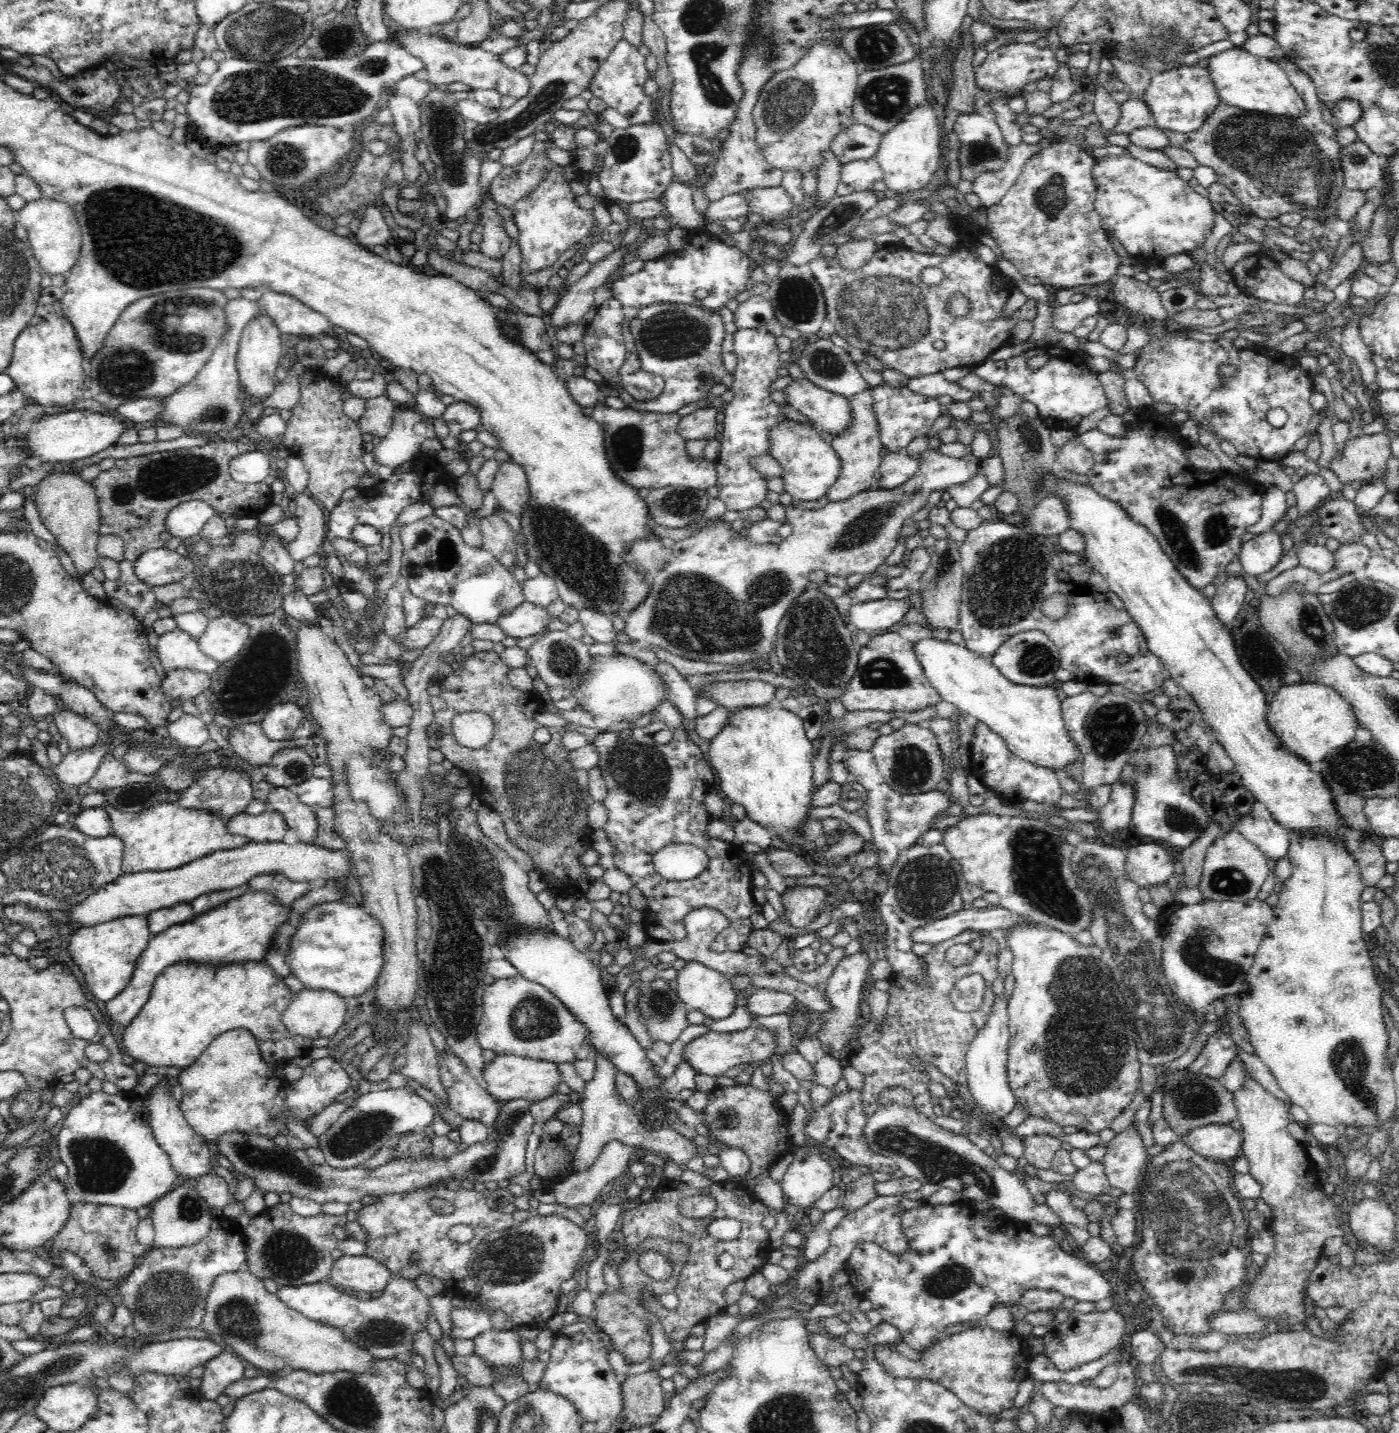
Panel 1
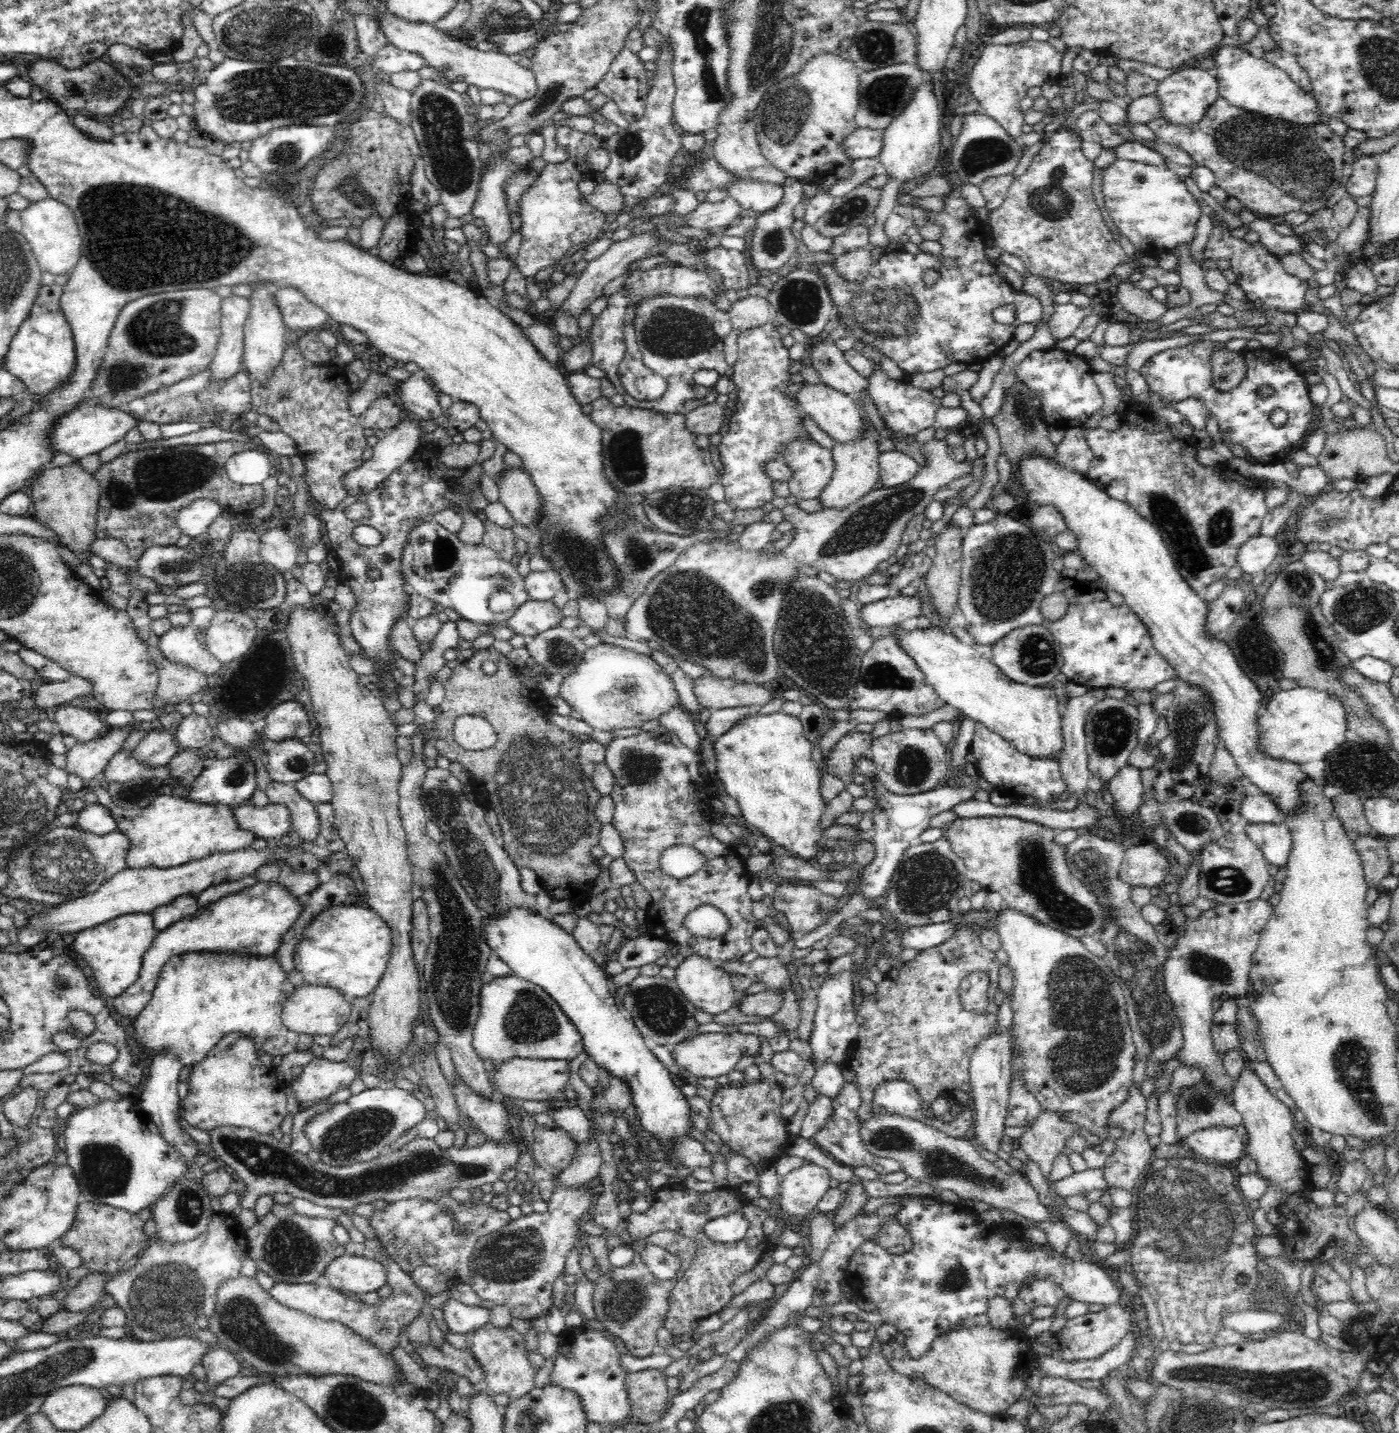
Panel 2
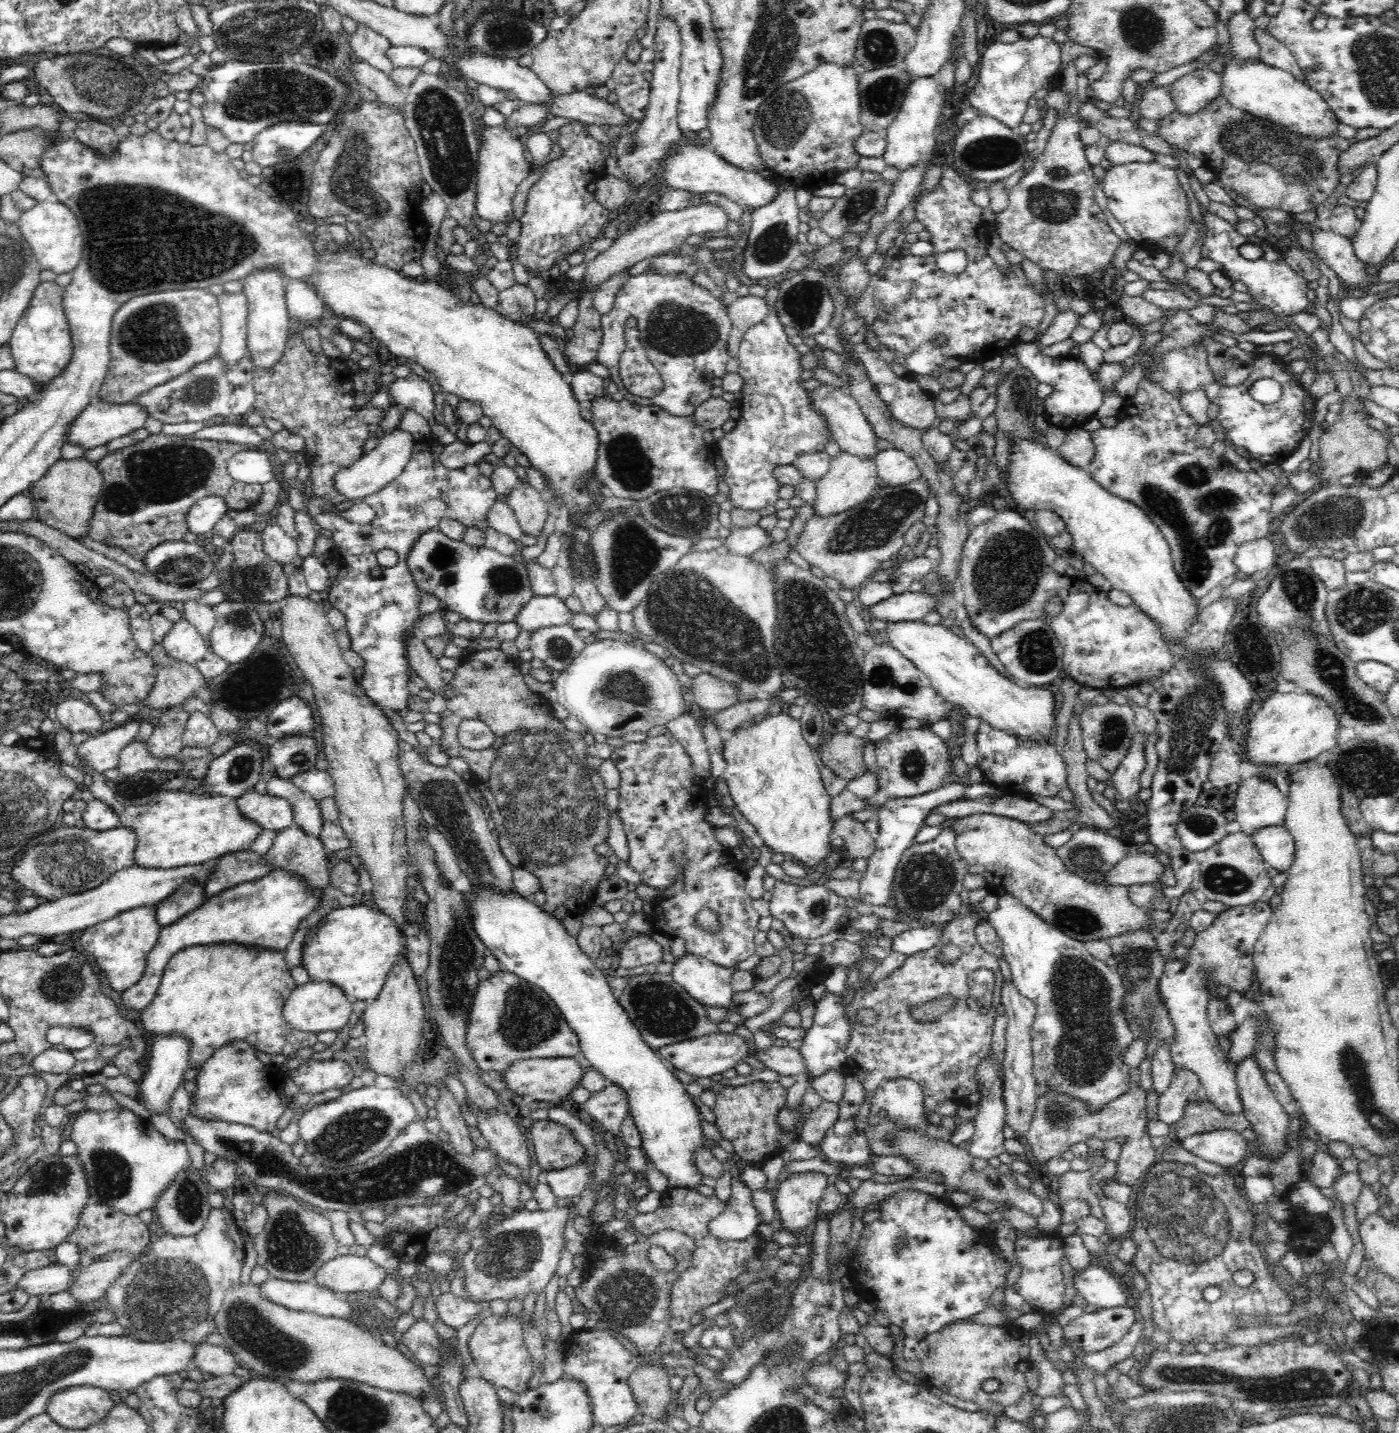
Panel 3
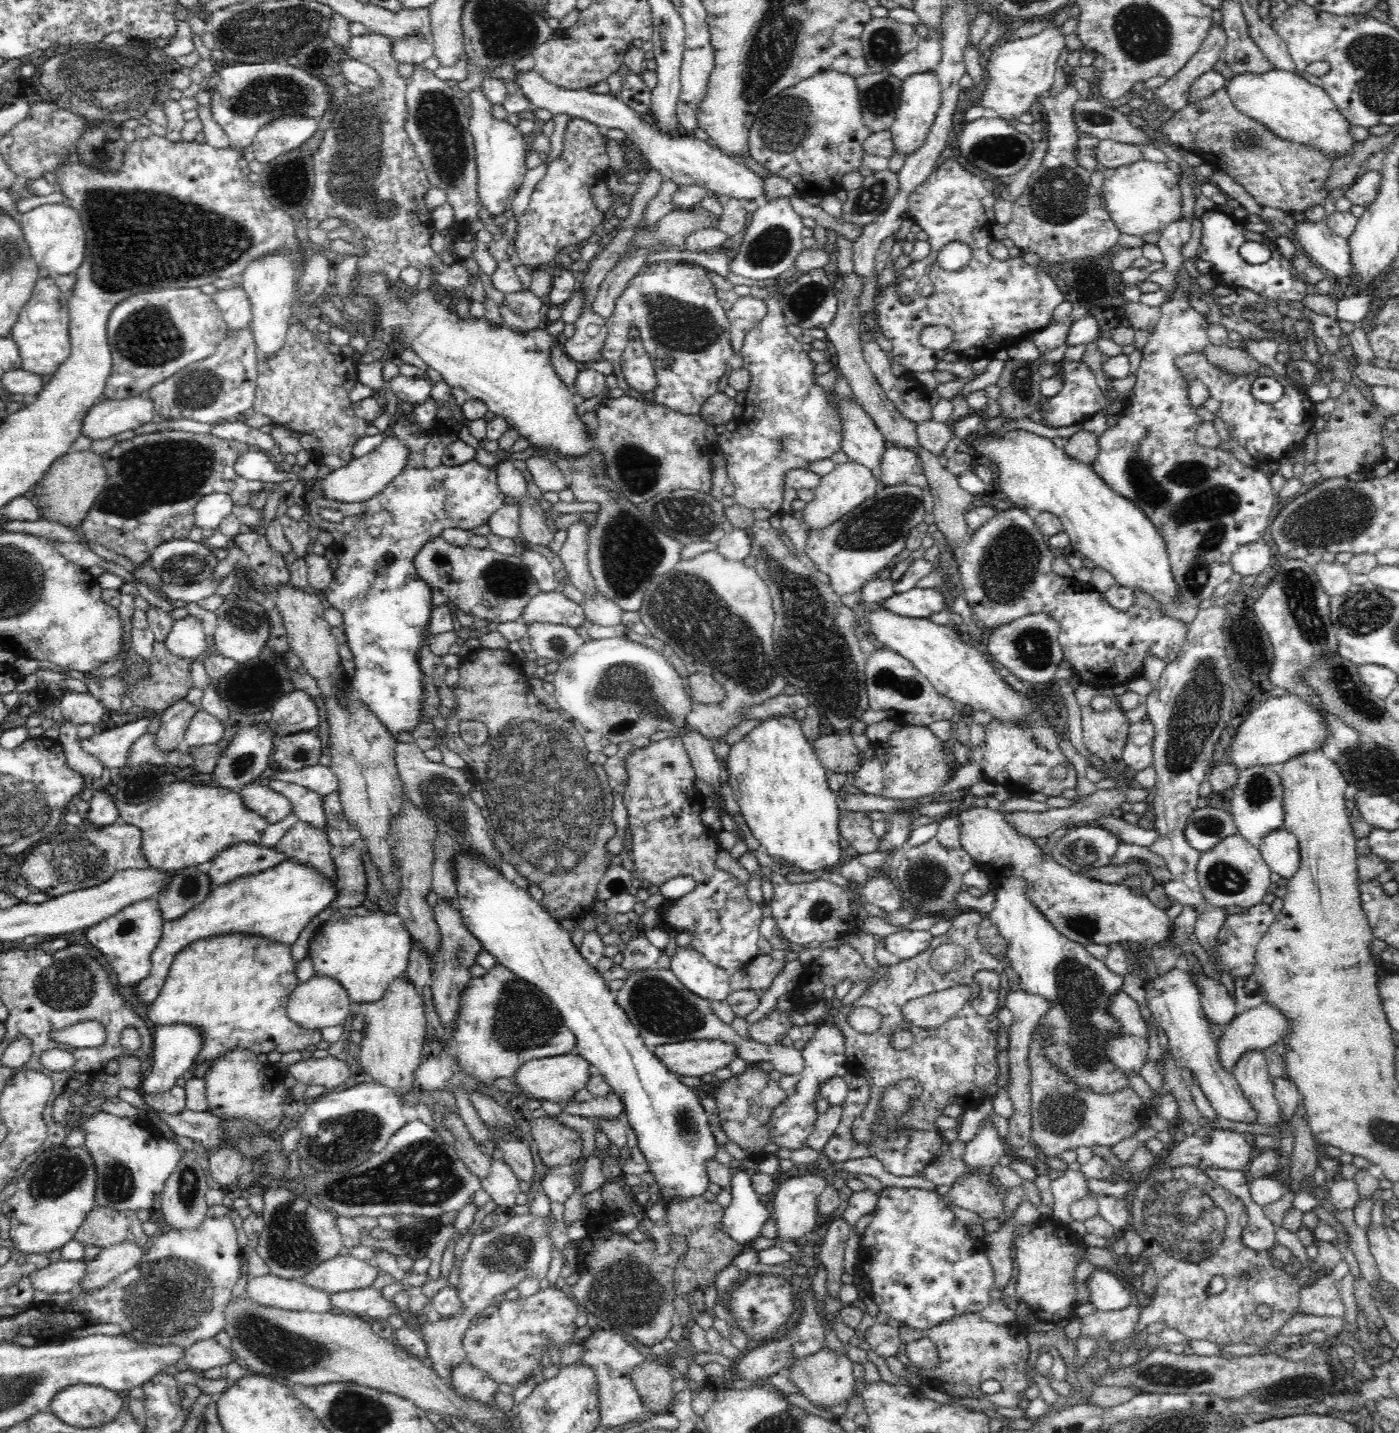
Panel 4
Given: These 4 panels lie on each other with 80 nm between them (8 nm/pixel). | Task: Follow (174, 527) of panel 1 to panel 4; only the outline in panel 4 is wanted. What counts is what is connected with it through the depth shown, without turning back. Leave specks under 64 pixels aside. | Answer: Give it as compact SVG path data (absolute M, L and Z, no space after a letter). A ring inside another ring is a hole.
M213 493L204 496L194 508L194 527L217 529L219 524L234 508L232 498L226 493Z

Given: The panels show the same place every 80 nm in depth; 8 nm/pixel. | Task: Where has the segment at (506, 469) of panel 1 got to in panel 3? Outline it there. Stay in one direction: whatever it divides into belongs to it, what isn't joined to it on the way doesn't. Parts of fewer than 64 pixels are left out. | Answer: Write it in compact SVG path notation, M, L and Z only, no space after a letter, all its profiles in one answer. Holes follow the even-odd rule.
M521 480L521 484L515 490L502 496L501 499L514 509L524 534L536 537L540 534L548 516L549 504L530 482L522 483Z

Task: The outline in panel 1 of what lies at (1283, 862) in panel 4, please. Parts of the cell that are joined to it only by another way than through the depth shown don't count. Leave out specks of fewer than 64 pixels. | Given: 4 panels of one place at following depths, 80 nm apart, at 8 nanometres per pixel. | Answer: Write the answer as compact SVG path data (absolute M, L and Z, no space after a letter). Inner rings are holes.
M1248 815L1238 816L1234 830L1252 842L1270 860L1282 860L1290 847L1290 832L1273 819L1265 820Z

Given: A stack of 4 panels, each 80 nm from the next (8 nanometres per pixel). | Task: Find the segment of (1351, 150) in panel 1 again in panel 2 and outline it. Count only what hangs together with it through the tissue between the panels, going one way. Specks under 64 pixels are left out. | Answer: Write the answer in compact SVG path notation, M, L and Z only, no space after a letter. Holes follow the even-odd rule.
M1363 155L1351 162L1353 171L1347 179L1347 194L1355 198L1370 196L1375 191L1377 176L1379 173L1378 156Z

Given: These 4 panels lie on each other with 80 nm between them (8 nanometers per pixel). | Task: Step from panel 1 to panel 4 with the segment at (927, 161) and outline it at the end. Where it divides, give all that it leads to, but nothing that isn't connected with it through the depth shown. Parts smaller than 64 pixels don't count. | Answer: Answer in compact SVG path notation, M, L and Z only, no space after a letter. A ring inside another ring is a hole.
M932 71L913 74L902 81L900 104L896 109L895 120L889 130L892 133L894 154L902 153L910 158L912 154L916 154L916 150L920 150L920 146L927 140L928 131L936 118L941 98L940 81Z

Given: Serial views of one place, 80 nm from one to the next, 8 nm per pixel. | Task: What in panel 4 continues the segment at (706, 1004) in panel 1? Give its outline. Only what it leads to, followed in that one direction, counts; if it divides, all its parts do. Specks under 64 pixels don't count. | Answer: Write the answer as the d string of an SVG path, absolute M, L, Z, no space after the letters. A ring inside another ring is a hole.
M692 945L676 947L671 970L696 996L706 1000L726 1000L730 994L731 971L712 965Z

